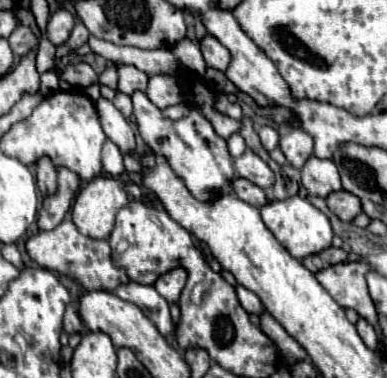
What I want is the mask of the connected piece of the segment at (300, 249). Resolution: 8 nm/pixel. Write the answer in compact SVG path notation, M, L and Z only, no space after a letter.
M293 196L293 198L285 198L285 200L273 200L273 202L263 204L259 210L261 210L261 218L263 218L265 226L287 248L287 252L293 254L293 258L303 260L305 256L319 254L321 250L331 246L333 230L331 230L329 218L323 212L319 212L305 198Z

